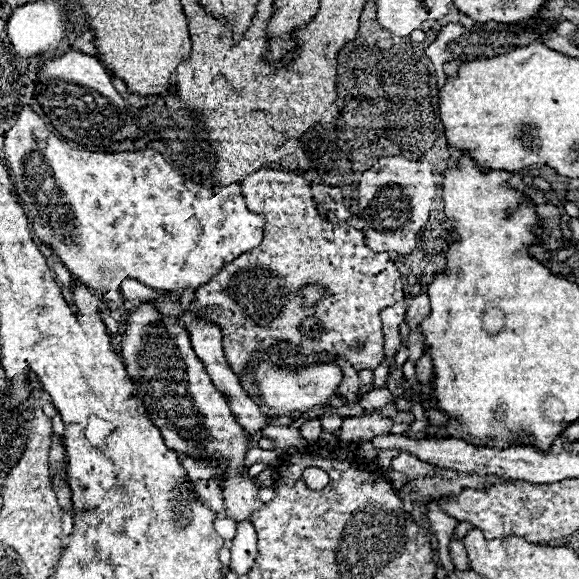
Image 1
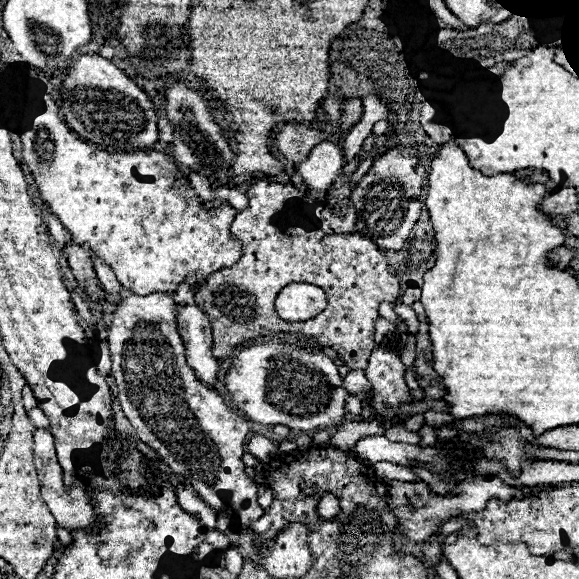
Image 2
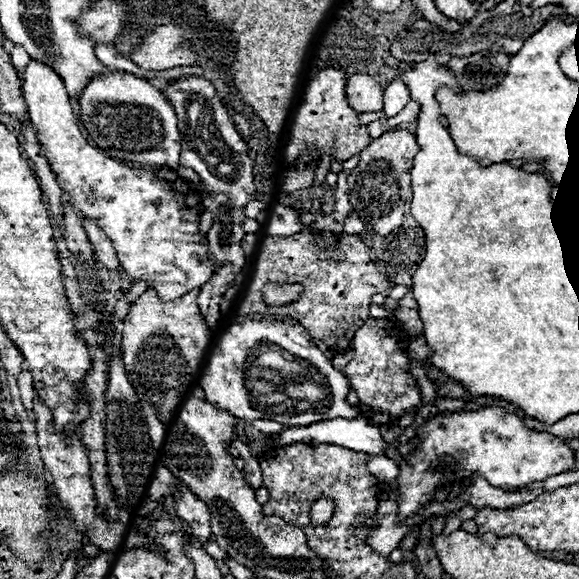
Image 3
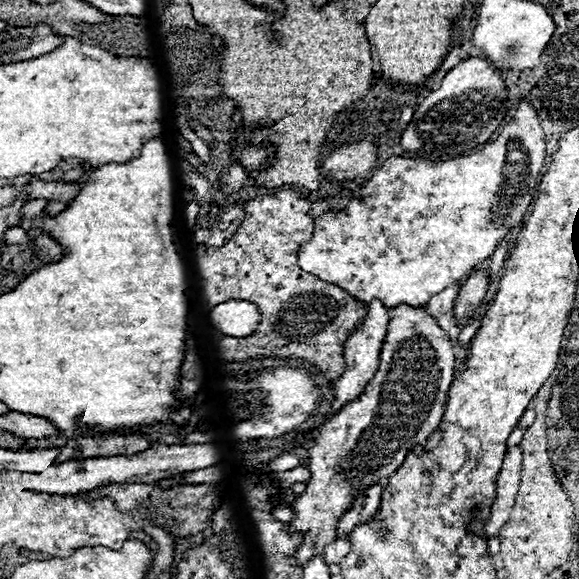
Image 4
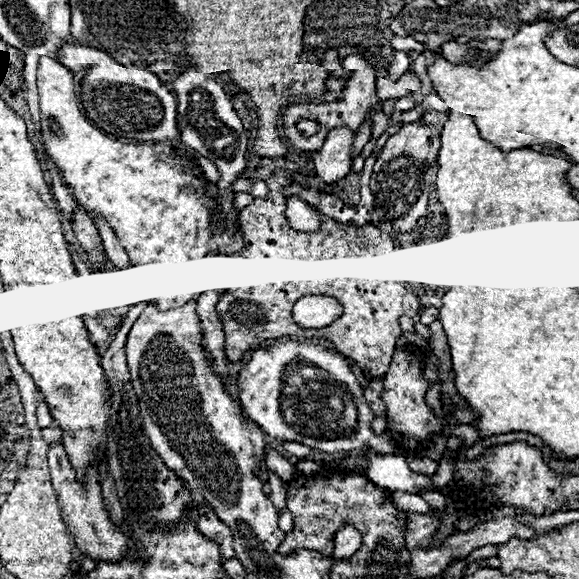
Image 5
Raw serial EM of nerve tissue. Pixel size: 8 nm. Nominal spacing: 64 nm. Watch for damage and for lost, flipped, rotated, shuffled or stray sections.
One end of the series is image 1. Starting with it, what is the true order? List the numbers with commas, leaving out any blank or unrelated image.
1, 4, 2, 5, 3

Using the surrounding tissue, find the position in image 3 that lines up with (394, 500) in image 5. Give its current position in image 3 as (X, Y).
(366, 465)

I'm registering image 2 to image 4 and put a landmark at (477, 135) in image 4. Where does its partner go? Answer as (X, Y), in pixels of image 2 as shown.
(82, 124)

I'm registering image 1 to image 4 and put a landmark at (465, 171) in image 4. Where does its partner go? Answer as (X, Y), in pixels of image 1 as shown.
(84, 168)

